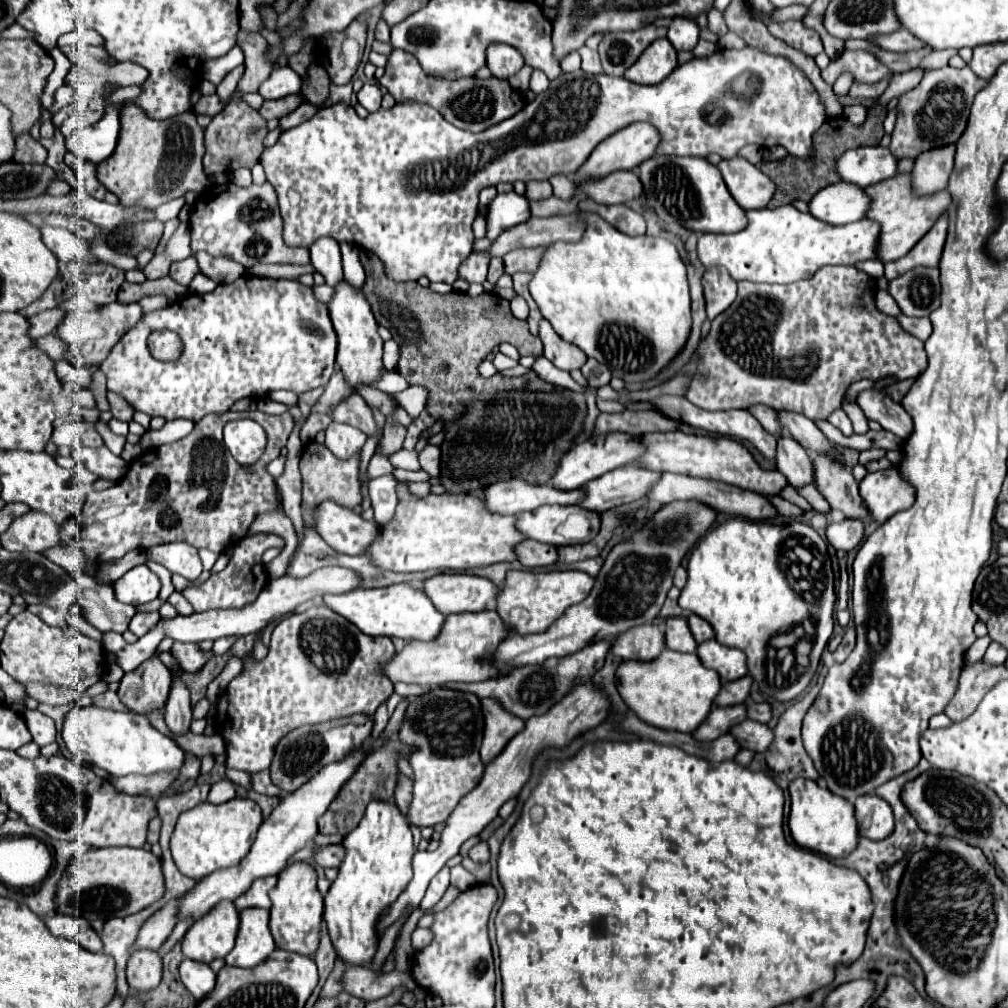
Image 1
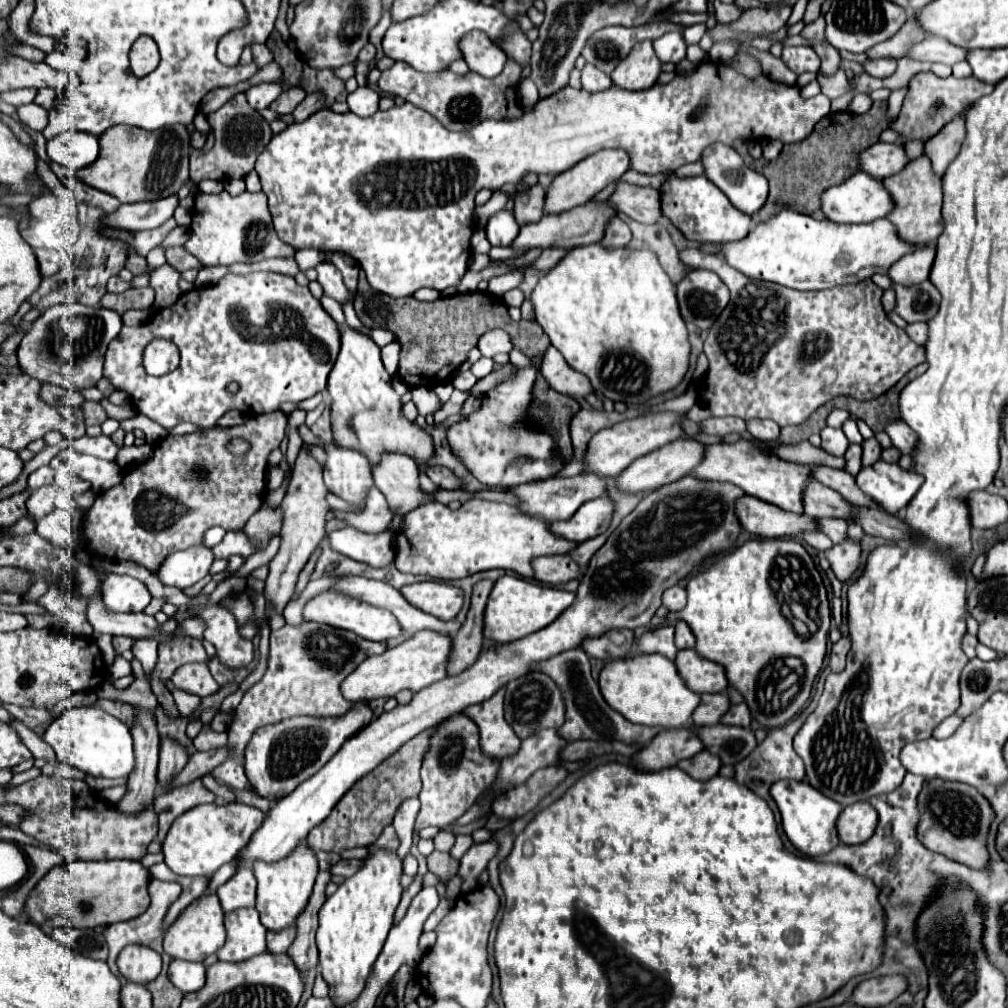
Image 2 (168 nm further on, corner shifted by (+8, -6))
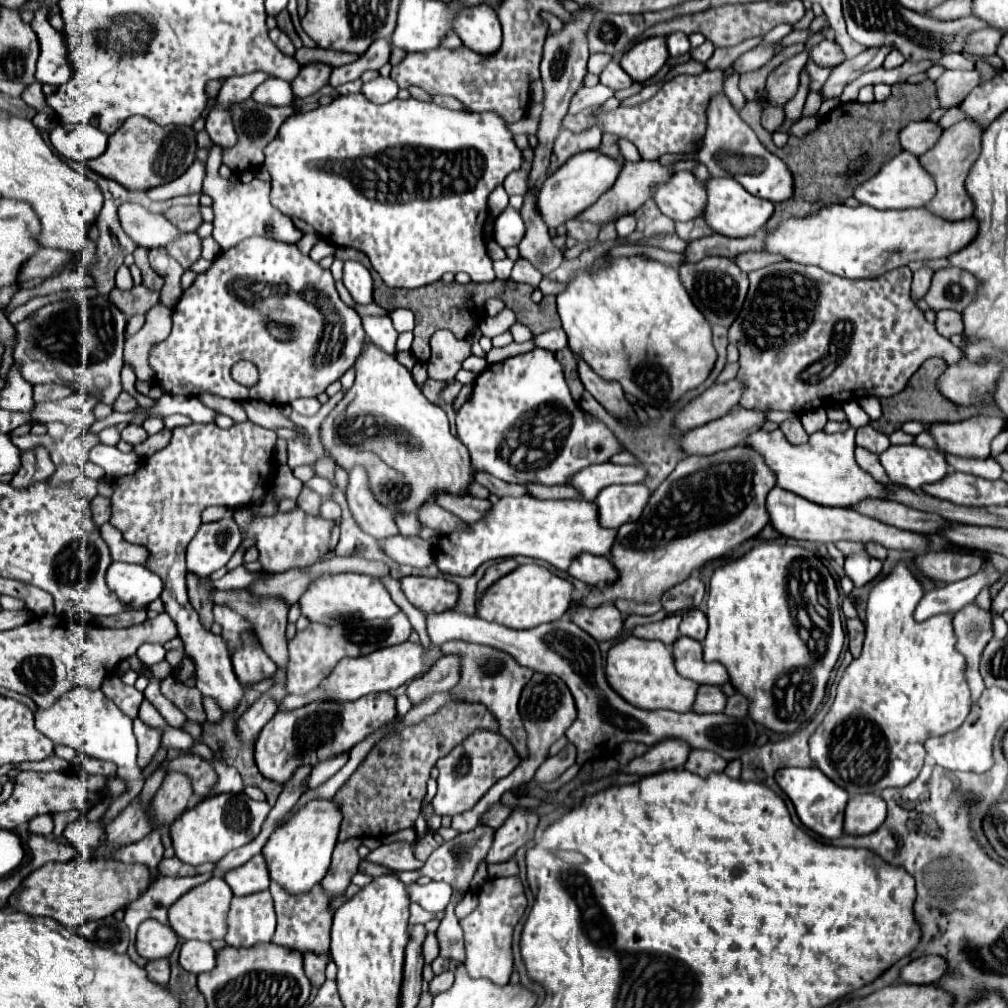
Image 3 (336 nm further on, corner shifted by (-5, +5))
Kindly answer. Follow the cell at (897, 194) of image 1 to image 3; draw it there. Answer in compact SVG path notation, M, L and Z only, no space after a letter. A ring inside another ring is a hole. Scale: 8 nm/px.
M964 119L952 125L950 129L946 129L940 135L938 143L930 151L926 151L922 157L918 157L920 165L934 177L934 183L936 183L936 195L926 203L926 209L930 213L948 221L960 221L972 215L974 205L964 189L964 179L966 179L966 173L970 171L970 165L976 161L980 153L980 135L982 135L982 129L976 123Z

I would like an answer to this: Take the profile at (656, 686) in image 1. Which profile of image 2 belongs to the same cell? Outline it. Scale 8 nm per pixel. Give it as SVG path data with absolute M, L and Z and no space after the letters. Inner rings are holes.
M637 654L629 658L611 660L603 666L599 674L599 688L607 704L633 724L681 728L691 722L691 714L701 702L695 692L691 692L681 680L675 664L657 654Z

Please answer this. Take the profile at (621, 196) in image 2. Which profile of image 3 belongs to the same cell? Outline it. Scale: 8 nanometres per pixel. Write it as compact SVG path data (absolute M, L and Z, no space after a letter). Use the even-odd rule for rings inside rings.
M680 171L670 181L652 187L652 201L672 221L690 221L702 213L706 191L690 171Z

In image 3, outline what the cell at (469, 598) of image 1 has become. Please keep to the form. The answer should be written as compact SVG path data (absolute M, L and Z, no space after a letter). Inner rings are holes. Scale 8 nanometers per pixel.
M404 577L402 591L414 607L426 613L454 609L460 597L458 585L444 577Z

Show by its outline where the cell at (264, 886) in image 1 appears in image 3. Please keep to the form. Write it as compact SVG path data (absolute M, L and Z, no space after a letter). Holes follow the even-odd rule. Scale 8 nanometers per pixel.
M254 855L248 863L244 863L238 869L232 869L230 873L224 875L224 879L228 881L230 889L234 895L244 897L244 895L252 895L258 891L268 889L270 885L270 877L268 877L268 867L262 855Z

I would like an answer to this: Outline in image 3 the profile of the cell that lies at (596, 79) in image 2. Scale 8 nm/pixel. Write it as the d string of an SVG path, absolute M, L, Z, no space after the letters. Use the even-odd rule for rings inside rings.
M610 61L606 67L604 67L604 71L600 73L600 83L602 85L608 85L608 87L612 87L612 89L624 89L624 87L630 87L634 81L624 73L624 69L620 67L620 63L618 61Z

